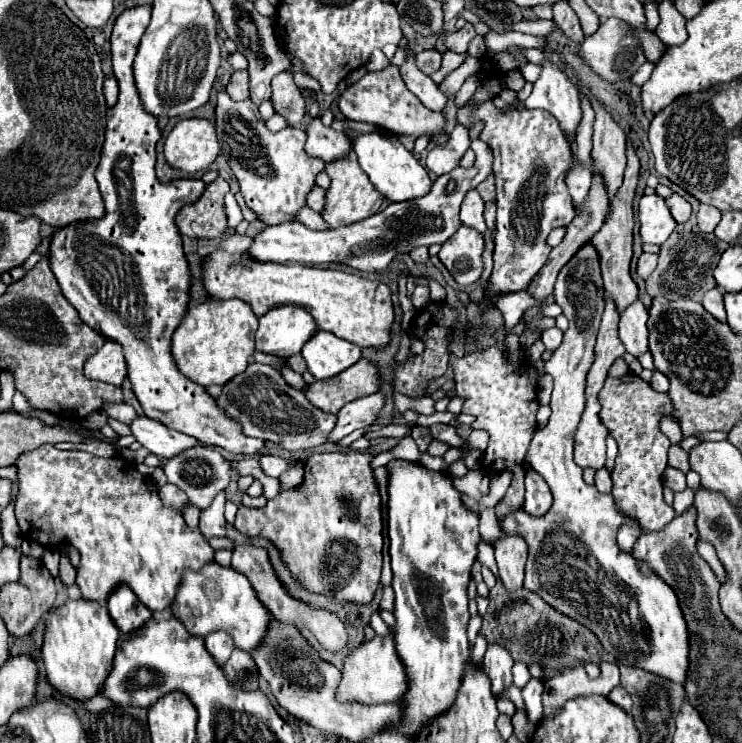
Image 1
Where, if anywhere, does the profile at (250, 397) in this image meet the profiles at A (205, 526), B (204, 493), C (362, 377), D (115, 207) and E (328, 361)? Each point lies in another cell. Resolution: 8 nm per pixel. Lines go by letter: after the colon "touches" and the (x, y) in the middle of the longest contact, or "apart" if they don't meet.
A: apart
B: apart
C: touches (316, 406)
D: touches (237, 422)
E: apart

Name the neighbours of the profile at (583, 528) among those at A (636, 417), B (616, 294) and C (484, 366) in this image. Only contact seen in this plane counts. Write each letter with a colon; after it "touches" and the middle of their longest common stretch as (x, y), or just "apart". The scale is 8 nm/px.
A: touches (622, 510)
B: touches (600, 269)
C: touches (529, 445)

